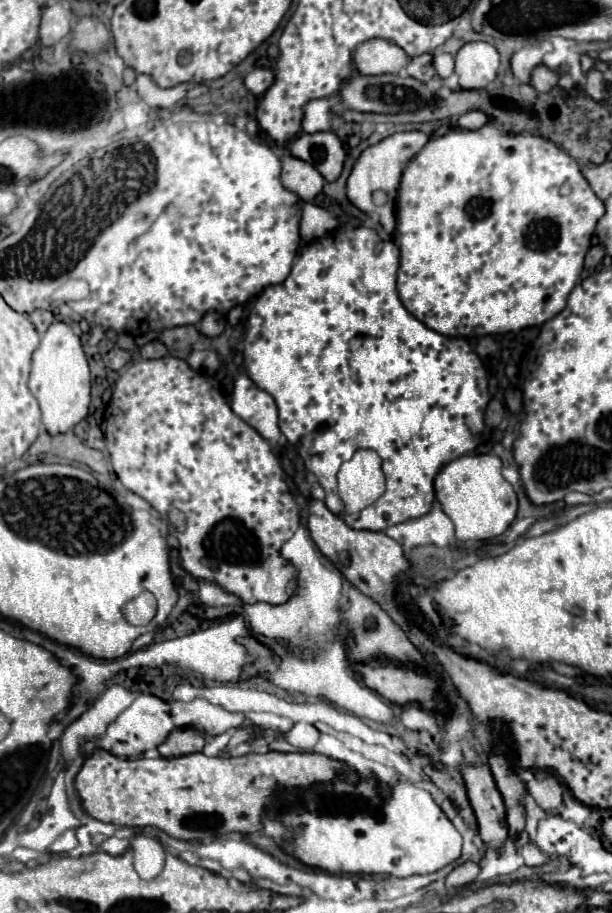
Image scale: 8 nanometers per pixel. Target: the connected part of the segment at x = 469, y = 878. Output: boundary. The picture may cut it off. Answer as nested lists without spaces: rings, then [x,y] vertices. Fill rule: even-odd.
[[[464,863],[464,865],[458,865],[448,877],[446,877],[446,889],[452,889],[452,887],[464,887],[468,883],[474,881],[474,877],[478,875],[478,865],[476,863]]]

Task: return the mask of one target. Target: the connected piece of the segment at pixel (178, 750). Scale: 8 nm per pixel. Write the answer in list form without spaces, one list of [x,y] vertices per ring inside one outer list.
[[[176,729],[168,739],[158,747],[160,757],[182,757],[190,753],[198,753],[204,747],[204,737],[196,729]]]

